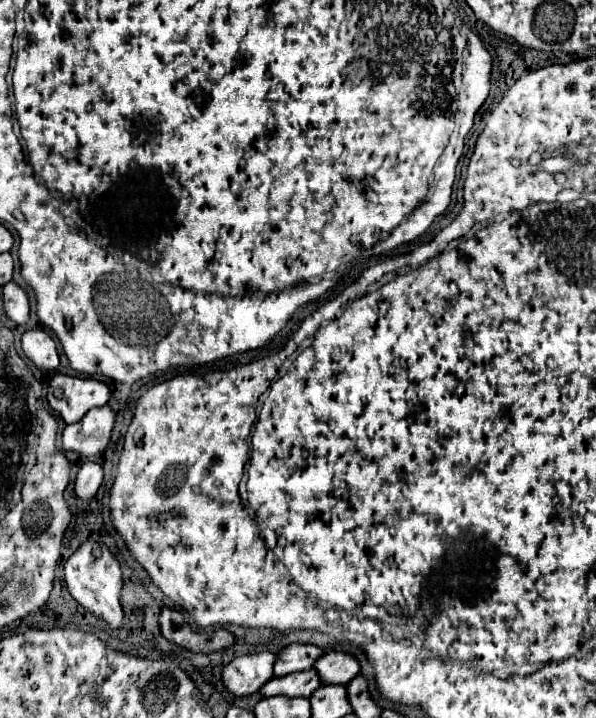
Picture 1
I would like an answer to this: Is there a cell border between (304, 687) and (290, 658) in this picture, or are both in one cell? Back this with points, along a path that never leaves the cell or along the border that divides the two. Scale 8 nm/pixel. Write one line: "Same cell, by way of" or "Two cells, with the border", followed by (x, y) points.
Two cells, with the border (275, 676), (281, 677), (284, 675), (296, 673), (296, 671), (305, 671), (309, 668), (313, 668)

